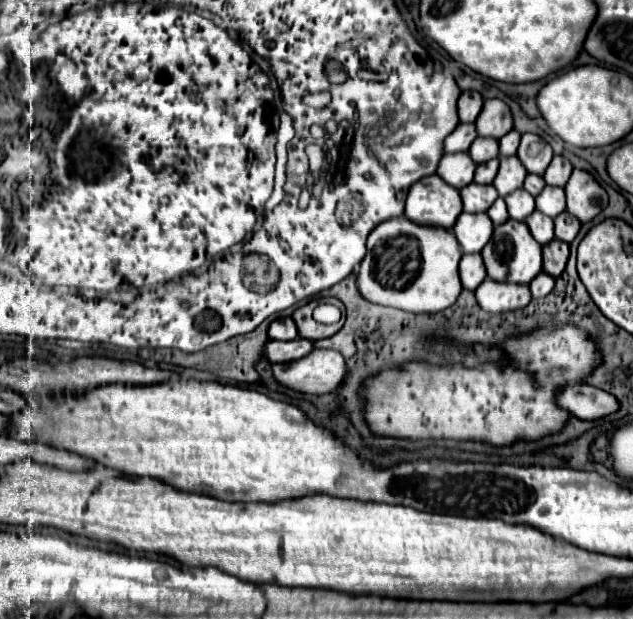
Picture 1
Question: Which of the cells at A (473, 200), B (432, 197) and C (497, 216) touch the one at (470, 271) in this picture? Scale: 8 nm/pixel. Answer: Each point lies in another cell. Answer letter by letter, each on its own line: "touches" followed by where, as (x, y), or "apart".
A: apart
B: apart
C: apart

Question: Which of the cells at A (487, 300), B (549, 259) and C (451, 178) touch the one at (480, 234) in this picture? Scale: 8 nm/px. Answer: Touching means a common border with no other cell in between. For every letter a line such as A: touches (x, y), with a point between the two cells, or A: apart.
A: apart
B: apart
C: apart

